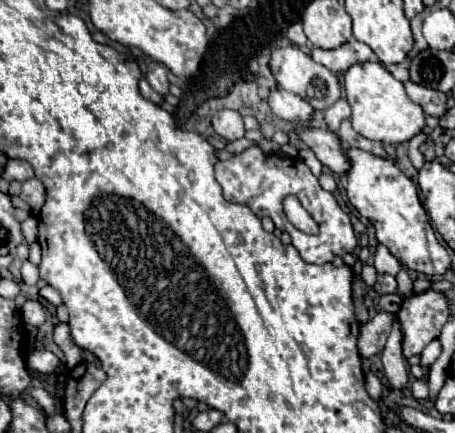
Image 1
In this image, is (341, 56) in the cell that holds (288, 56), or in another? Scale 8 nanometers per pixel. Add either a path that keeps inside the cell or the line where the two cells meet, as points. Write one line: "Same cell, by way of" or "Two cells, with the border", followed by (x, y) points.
Two cells, with the border (307, 50), (310, 57), (316, 63), (327, 67), (336, 74)

